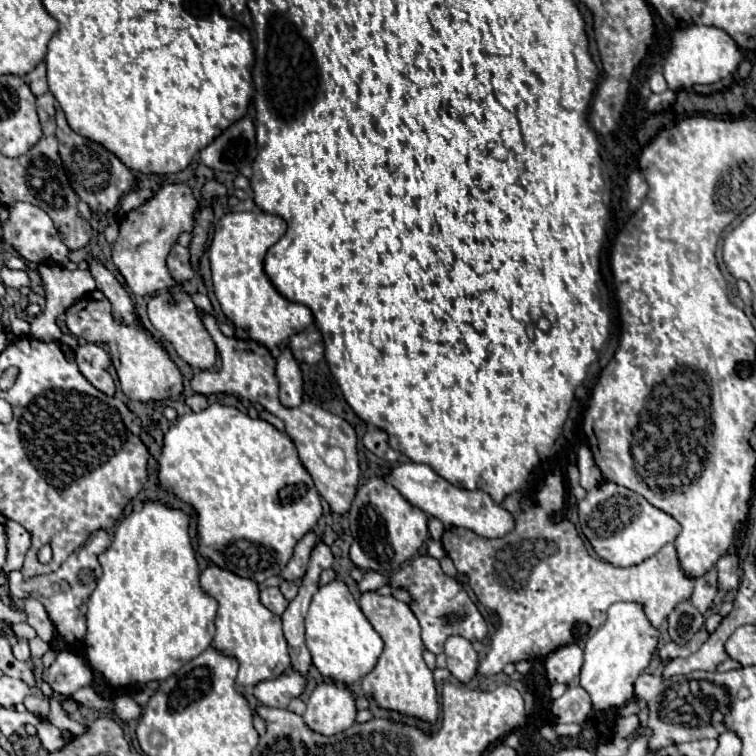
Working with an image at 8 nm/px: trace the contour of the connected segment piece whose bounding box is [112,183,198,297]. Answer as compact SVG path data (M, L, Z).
M178 183L164 185L152 199L122 217L120 235L112 245L112 261L134 295L154 295L160 289L176 285L166 267L166 257L172 245L178 241L178 235L192 231L196 207L198 201L194 199L190 187Z

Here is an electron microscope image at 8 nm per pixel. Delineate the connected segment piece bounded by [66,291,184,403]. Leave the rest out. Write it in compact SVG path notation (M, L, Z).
M90 291L80 297L72 307L66 309L66 325L68 329L87 342L108 345L114 368L120 379L120 387L128 399L134 401L170 401L178 399L182 393L182 375L164 351L164 347L146 331L136 327L126 327L120 321L112 319L112 307L104 293Z

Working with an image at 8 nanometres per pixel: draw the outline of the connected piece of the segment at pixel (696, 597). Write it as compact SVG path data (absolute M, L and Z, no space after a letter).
M710 567L706 571L706 575L698 577L694 583L694 593L692 593L692 601L698 607L700 613L706 613L712 605L712 599L716 597L716 569Z

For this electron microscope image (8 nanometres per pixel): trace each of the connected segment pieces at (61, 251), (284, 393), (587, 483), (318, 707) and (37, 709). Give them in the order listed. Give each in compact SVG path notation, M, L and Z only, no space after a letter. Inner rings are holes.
M16 203L10 207L10 219L2 223L4 227L4 241L14 245L14 249L28 261L34 263L62 263L68 257L68 247L62 243L58 229L54 227L48 213L44 213L40 207L32 203Z
M288 349L276 359L276 379L280 387L280 403L284 407L298 407L302 403L302 373L296 357Z
M582 445L578 449L578 469L580 469L580 485L588 491L592 487L596 487L600 481L602 481L602 473L592 457L592 451Z
M322 683L312 691L302 719L314 733L342 733L356 719L354 695L348 691L348 687L336 683Z
M26 697L24 699L24 705L26 705L26 709L32 713L32 715L36 715L36 717L40 717L40 719L46 719L48 717L48 713L50 713L50 703L46 701L46 699L40 699L40 697Z

